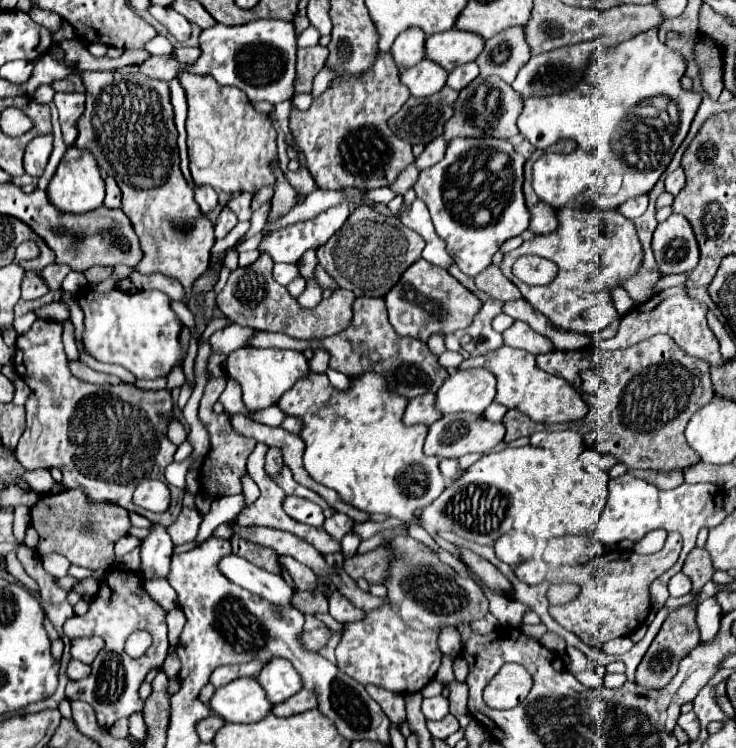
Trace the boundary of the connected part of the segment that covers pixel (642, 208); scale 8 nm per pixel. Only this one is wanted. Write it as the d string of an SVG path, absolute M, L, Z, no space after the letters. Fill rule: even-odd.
M638 196L638 198L632 198L632 200L624 202L618 208L618 212L622 216L626 216L628 220L636 220L638 216L642 216L646 212L646 208L648 208L648 196Z

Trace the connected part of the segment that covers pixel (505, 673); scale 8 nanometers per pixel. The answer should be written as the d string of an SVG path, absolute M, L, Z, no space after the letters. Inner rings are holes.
M506 664L484 690L484 702L490 708L514 708L532 690L532 676L520 664Z

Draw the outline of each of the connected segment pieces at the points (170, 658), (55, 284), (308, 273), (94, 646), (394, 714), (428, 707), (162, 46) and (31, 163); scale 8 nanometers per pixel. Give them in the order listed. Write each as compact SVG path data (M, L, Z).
M169 651L164 664L161 666L161 670L164 670L169 678L174 678L179 674L180 668L180 660L176 652Z
M50 264L46 266L40 276L42 280L46 282L46 286L54 292L54 290L60 290L62 288L62 280L66 278L66 274L70 272L70 266L64 266L64 264Z
M310 250L310 252L300 260L298 266L300 266L300 272L302 272L304 278L312 278L312 274L314 274L314 266L316 266L316 252Z
M78 638L78 640L70 640L70 654L72 658L90 664L92 658L96 658L100 650L100 640L98 638Z
M366 686L366 690L380 704L380 708L384 710L384 714L392 722L400 724L406 718L406 712L404 712L404 696L402 694L392 694L392 692L388 692L384 688L376 688L376 686Z
M434 696L434 698L424 698L422 702L422 712L428 720L442 720L448 714L448 700L444 696Z
M156 36L152 42L148 42L146 52L150 52L152 56L162 56L162 54L172 54L172 44L166 36Z
M44 134L44 136L36 136L28 142L26 146L26 154L24 154L24 170L26 174L40 178L48 158L52 154L52 134Z

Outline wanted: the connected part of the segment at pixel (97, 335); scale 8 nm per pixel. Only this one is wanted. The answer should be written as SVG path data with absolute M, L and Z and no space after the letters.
M88 288L80 292L80 306L86 316L84 344L100 362L120 364L136 374L136 378L154 380L166 376L172 366L186 356L178 342L182 322L170 310L170 298L158 290L122 292L114 288L102 294Z

